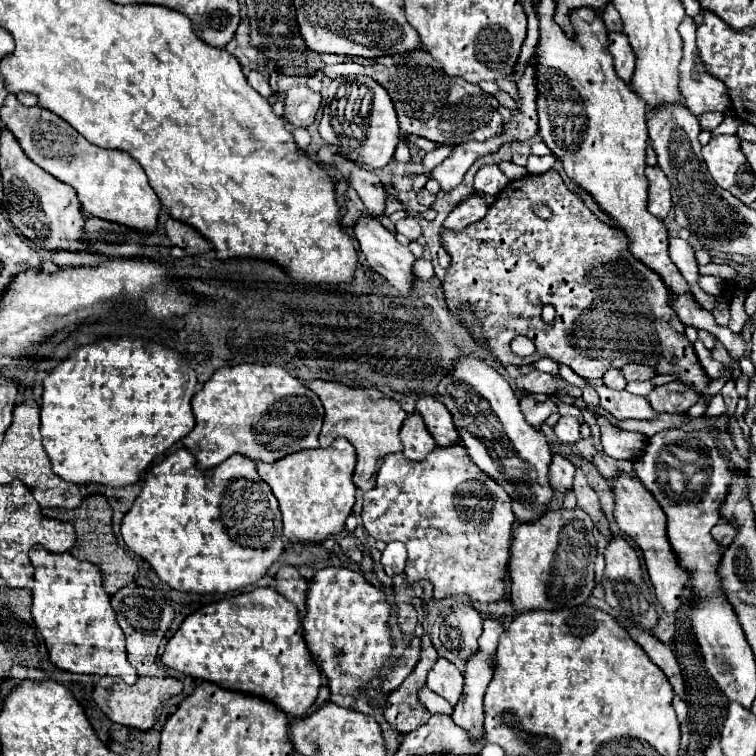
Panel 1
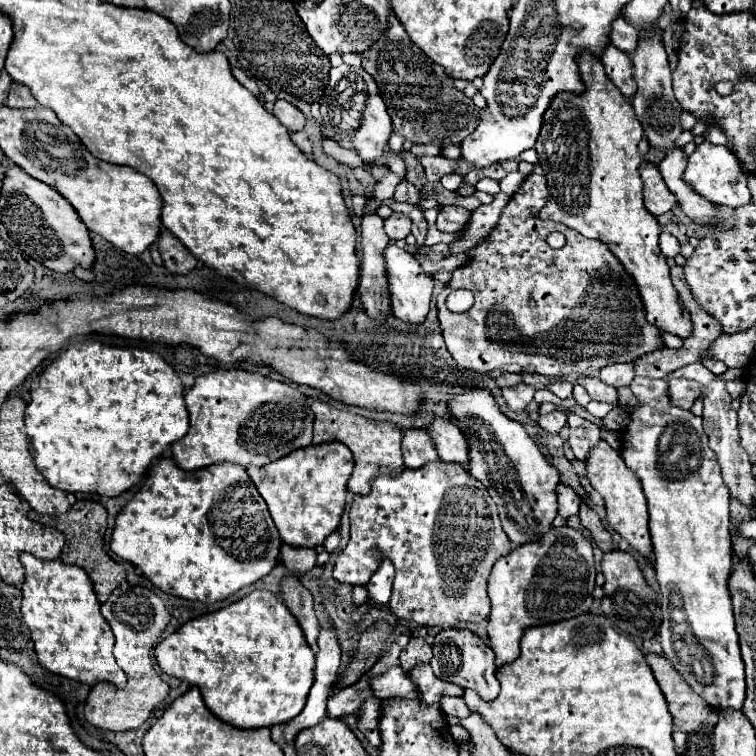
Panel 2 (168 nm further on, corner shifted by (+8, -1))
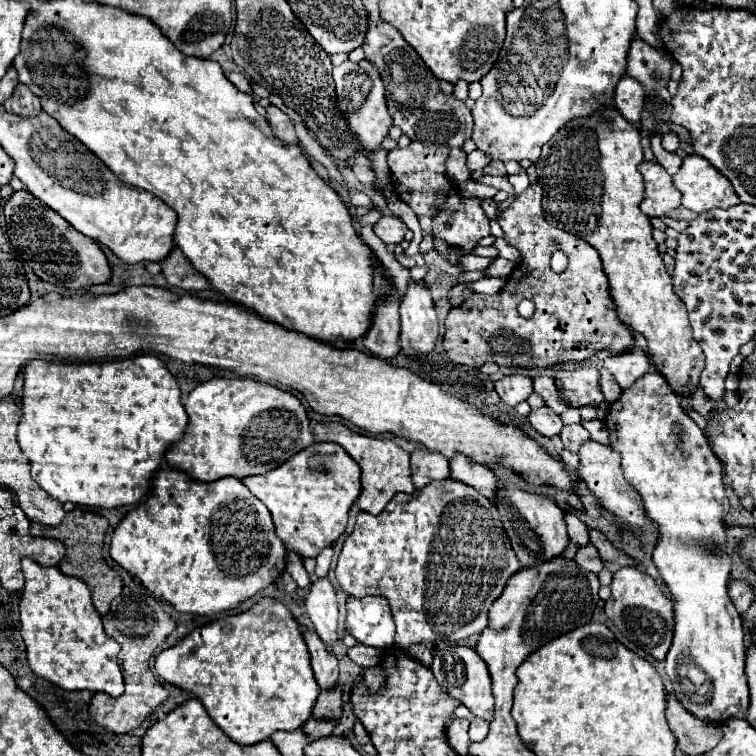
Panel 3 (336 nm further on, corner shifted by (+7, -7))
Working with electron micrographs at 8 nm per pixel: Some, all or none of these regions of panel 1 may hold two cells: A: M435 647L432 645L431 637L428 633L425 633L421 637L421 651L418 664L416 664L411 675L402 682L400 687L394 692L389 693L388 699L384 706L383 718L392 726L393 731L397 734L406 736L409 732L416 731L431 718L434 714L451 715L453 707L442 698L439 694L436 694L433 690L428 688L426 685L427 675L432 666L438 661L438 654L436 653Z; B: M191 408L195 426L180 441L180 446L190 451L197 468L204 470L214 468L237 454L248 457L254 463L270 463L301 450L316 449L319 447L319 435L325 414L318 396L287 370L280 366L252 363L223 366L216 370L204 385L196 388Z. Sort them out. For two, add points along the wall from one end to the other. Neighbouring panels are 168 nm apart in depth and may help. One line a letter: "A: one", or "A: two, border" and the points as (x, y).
A: two, border (425, 686), (418, 691), (418, 699), (431, 714)
B: one

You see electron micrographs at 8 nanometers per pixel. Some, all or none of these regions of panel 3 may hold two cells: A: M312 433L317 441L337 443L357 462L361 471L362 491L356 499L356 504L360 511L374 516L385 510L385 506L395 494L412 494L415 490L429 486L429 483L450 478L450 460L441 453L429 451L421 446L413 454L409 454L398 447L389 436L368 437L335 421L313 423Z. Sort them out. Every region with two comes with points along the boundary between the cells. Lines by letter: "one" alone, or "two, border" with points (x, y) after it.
A: two, border (410, 454), (411, 480), (416, 489)

